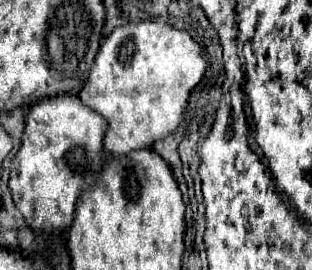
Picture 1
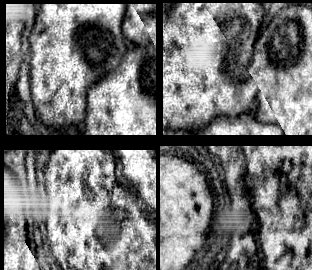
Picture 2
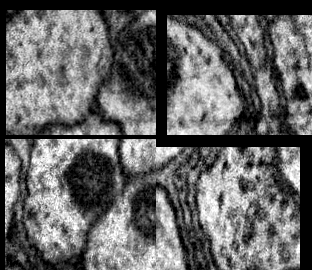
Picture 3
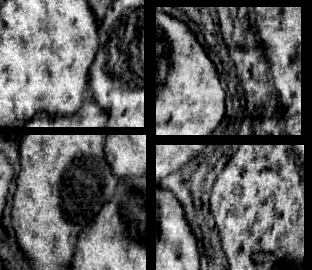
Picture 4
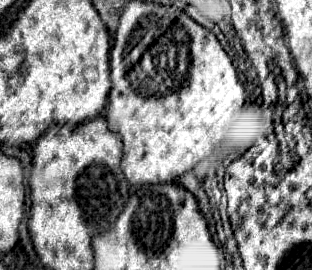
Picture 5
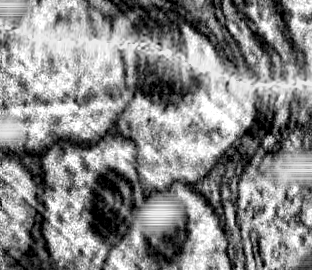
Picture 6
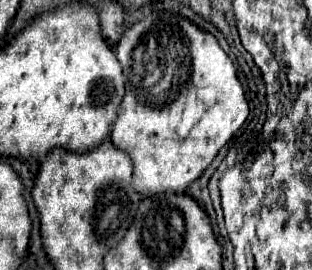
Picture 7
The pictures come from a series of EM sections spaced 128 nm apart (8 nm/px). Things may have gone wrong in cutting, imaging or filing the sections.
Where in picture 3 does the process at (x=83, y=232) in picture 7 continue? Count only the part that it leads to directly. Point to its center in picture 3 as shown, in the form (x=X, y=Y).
(x=75, y=171)

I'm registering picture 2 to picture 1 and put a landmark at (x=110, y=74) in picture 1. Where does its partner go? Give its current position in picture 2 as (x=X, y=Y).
(x=265, y=67)

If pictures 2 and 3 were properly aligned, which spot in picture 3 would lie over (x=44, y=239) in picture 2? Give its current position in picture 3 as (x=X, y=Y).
(x=192, y=247)

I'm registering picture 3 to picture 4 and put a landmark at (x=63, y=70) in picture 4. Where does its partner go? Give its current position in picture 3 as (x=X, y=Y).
(x=80, y=88)

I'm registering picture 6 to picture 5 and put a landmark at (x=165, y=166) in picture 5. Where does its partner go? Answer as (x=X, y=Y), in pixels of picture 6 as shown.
(x=173, y=167)

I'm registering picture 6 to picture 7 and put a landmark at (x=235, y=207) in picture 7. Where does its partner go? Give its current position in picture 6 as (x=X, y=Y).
(x=243, y=208)

